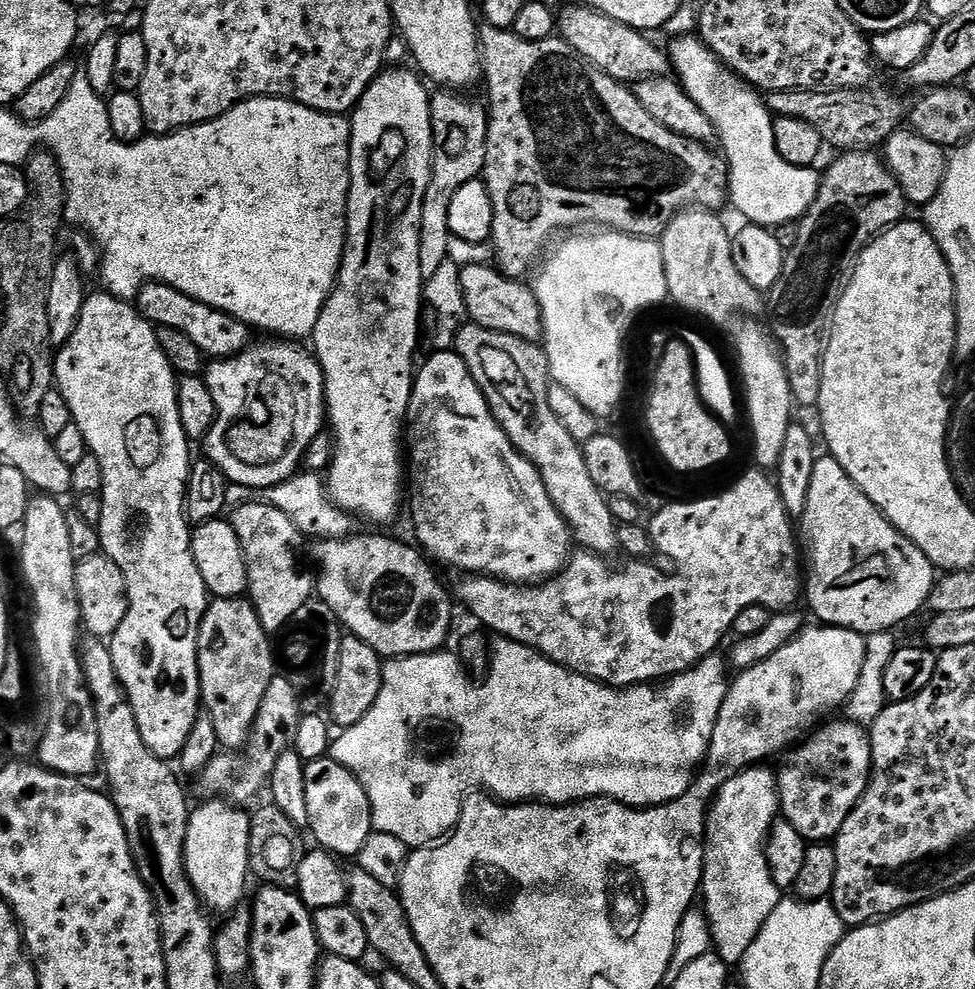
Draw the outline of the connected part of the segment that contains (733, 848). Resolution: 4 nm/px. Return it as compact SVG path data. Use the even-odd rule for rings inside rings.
M753 766L739 772L730 782L722 785L710 804L706 821L706 851L704 853L704 878L702 881L702 911L708 918L712 947L729 966L739 966L746 950L754 946L754 938L766 926L766 918L774 914L774 906L782 898L782 889L770 874L766 845L768 834L780 812L780 791L776 788L776 777L768 766Z

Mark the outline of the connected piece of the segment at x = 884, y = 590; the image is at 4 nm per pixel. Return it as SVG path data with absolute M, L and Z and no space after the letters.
M824 454L819 457L814 466L814 478L810 478L810 494L806 494L806 510L803 516L799 517L798 528L802 533L802 540L808 543L808 552L806 548L806 600L808 596L808 604L812 607L812 612L817 616L819 623L824 626L834 628L851 628L854 632L867 634L870 632L886 632L895 629L895 624L900 624L903 620L908 620L921 607L927 605L928 596L932 593L932 585L938 579L937 569L926 558L926 554L922 554L922 550L918 550L918 546L911 544L899 530L894 527L884 513L878 510L878 506L874 506L874 502L870 502L870 498L866 498L866 494L862 494L862 490L854 481L846 474L846 470L842 470L842 466L830 454Z

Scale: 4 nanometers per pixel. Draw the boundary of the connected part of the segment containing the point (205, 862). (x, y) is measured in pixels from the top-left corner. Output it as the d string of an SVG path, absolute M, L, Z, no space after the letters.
M208 798L203 803L201 808L193 807L188 818L184 847L186 874L205 909L228 914L243 901L240 899L244 887L250 881L248 847L252 817L247 811L244 813L243 807L227 800Z

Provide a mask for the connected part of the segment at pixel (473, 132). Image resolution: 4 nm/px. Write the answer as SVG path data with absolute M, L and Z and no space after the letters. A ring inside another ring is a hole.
M440 90L431 97L432 101L432 177L426 186L426 194L422 198L422 218L420 219L420 249L418 262L422 266L425 280L434 276L441 266L450 257L448 248L454 239L450 230L450 198L466 182L477 179L484 171L486 162L486 142L488 141L488 109L483 103L475 104L467 100L464 94L456 90Z

